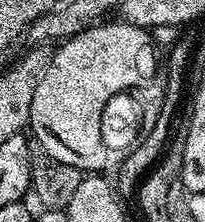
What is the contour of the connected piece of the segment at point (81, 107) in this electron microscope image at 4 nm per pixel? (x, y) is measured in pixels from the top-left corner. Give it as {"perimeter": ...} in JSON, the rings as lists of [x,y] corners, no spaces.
{"perimeter":[[[124,18],[116,19],[94,22],[64,41],[58,47],[61,49],[53,52],[53,61],[47,66],[47,74],[43,74],[43,82],[39,82],[35,89],[35,98],[31,98],[27,128],[32,139],[41,143],[38,144],[40,151],[46,152],[59,162],[67,162],[67,166],[75,166],[82,174],[96,173],[105,164],[107,151],[100,134],[100,114],[103,113],[103,106],[120,92],[135,89],[133,87],[136,84],[151,79],[157,72],[159,48],[153,41],[150,29],[131,24]]]}

